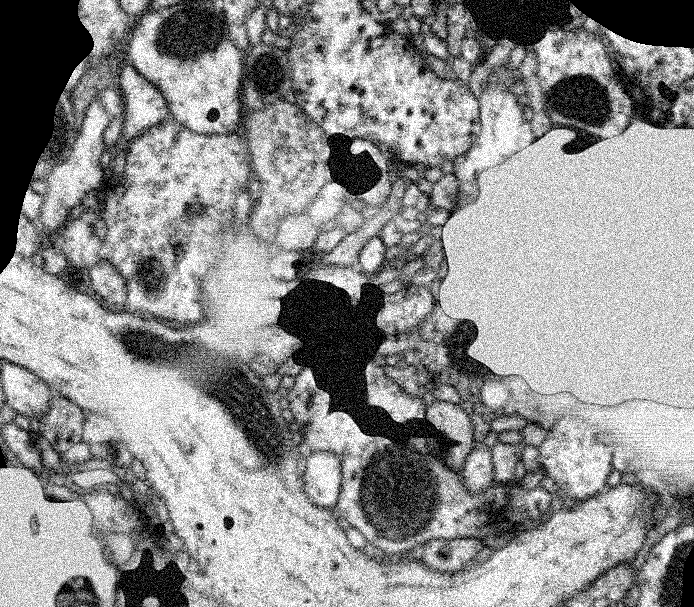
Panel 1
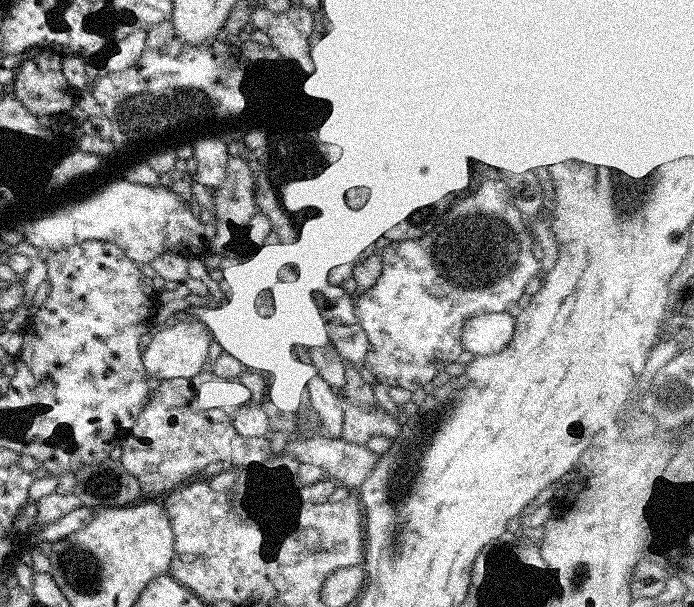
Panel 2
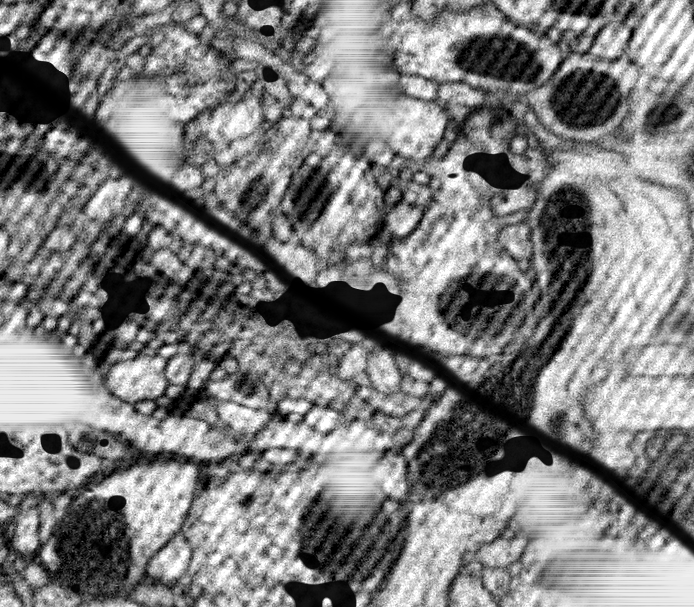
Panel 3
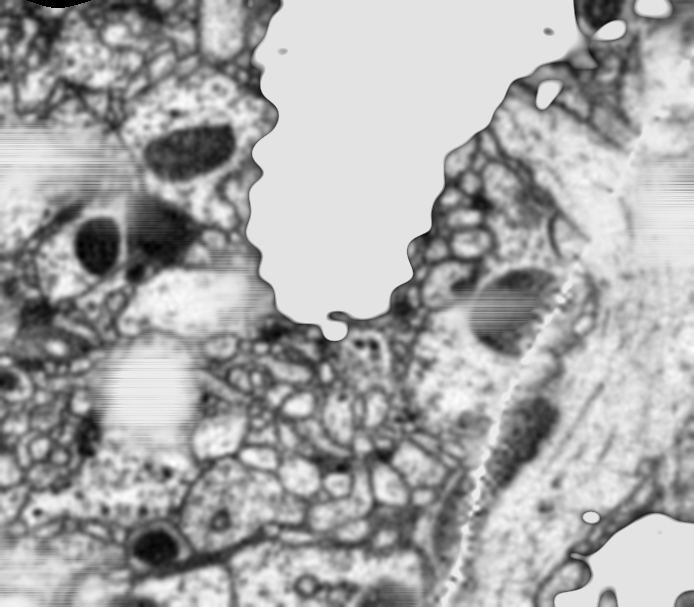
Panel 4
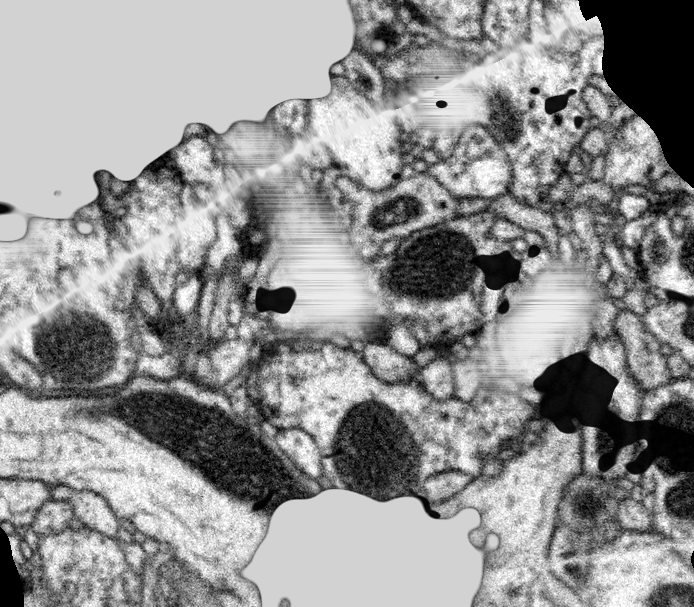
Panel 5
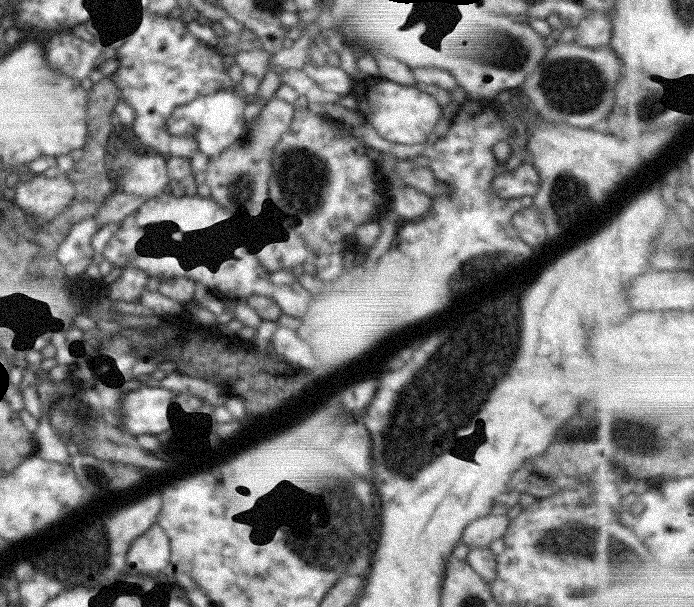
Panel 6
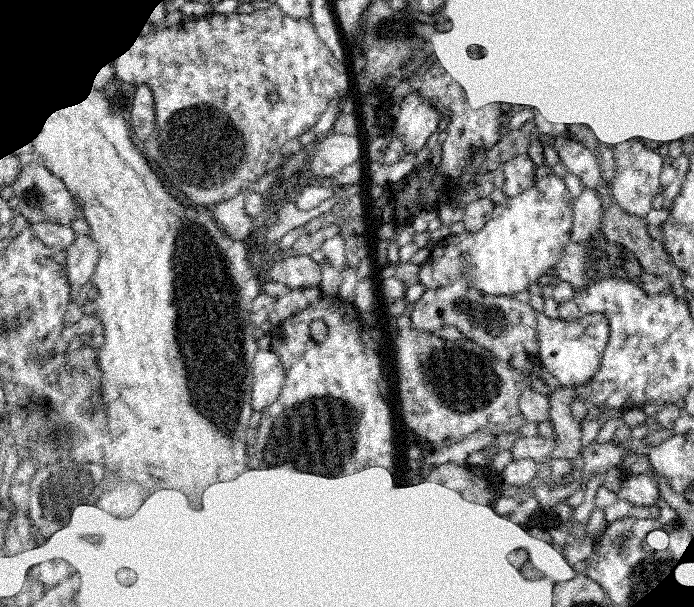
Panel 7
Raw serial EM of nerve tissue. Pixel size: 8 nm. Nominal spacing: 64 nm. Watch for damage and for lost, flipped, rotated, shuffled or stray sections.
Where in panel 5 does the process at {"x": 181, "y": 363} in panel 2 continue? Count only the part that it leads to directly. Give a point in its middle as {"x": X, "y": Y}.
{"x": 195, "y": 162}

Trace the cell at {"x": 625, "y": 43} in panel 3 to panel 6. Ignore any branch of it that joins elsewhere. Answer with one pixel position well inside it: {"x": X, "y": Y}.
{"x": 596, "y": 31}

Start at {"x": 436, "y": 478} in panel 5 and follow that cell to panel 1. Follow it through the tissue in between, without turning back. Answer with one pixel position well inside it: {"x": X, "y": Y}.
{"x": 448, "y": 556}

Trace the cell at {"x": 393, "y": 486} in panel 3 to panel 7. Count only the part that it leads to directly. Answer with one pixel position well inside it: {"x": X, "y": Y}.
{"x": 236, "y": 224}

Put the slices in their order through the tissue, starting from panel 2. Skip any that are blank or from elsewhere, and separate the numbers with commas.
2, 1, 4, 5, 7, 6, 3

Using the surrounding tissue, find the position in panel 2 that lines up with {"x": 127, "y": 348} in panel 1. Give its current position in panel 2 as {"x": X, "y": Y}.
{"x": 401, "y": 557}

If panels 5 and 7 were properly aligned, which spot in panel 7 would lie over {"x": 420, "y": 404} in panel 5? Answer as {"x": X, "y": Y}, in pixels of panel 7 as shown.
{"x": 383, "y": 444}

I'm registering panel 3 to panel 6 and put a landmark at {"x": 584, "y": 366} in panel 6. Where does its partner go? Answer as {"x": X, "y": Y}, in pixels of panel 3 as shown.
{"x": 588, "y": 428}

